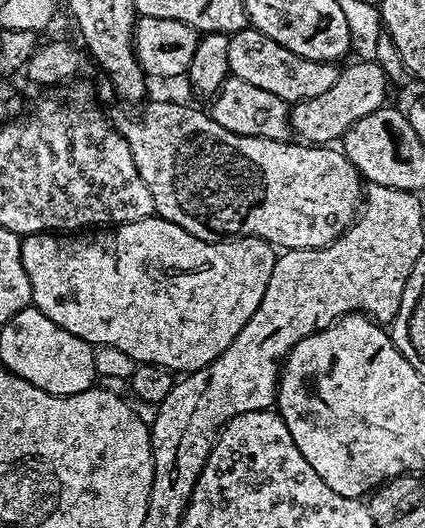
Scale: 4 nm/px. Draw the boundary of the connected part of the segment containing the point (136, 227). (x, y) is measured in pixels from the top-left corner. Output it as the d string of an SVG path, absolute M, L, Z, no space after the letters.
M152 216L136 222L124 222L114 228L103 228L98 232L44 232L26 235L21 241L21 262L25 264L25 276L29 276L34 309L49 316L49 320L53 320L53 324L65 328L65 332L73 332L73 336L90 342L92 347L121 348L121 352L125 352L125 356L129 356L137 364L163 365L172 372L190 372L205 368L213 360L217 360L217 356L221 356L221 352L225 352L225 348L229 348L229 344L237 336L237 332L241 332L241 328L245 328L249 316L253 316L253 312L257 312L257 304L261 304L263 295L263 284L269 280L271 275L272 259L263 258L263 254L272 253L272 250L273 247L260 238L206 242L167 219Z

